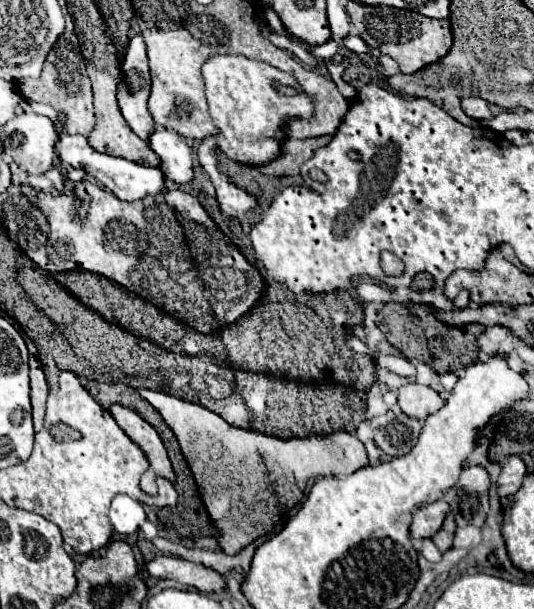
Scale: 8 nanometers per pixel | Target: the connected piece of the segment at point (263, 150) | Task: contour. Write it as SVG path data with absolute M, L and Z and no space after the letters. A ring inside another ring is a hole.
M213 55L205 61L201 67L203 79L205 79L205 95L209 105L209 115L213 123L217 125L219 133L213 137L205 137L197 149L197 159L205 173L211 177L219 209L229 219L243 217L249 209L257 205L257 197L239 189L229 181L229 177L221 171L217 171L217 159L213 157L213 147L219 147L225 157L231 161L245 165L245 167L259 167L267 165L273 159L281 155L281 145L285 141L285 125L291 119L311 119L313 117L313 97L301 91L299 81L285 71L279 71L277 67L247 59L243 55ZM279 81L283 85L289 85L297 89L297 95L293 97L281 97L269 83Z

